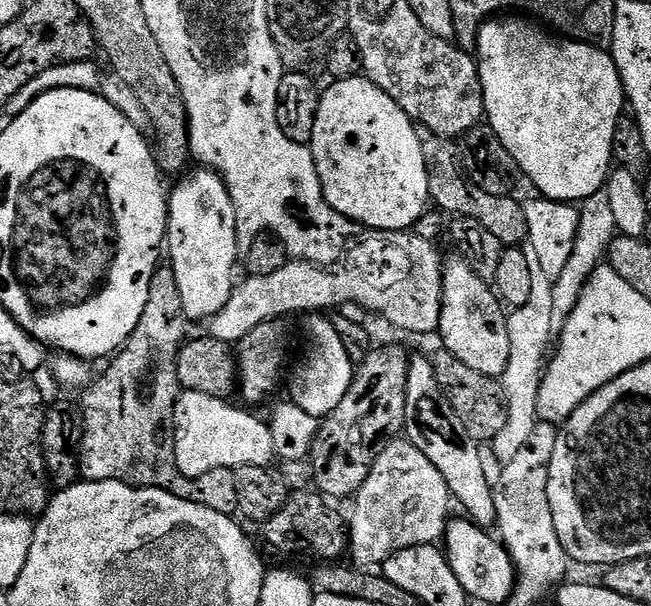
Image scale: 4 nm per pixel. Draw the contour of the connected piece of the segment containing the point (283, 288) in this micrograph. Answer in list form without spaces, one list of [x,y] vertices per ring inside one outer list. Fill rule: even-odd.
[[[372,230],[367,233],[368,237],[361,244],[351,245],[350,251],[343,257],[339,266],[331,268],[310,264],[306,260],[292,260],[285,264],[282,270],[274,270],[274,274],[248,276],[241,284],[239,281],[233,287],[230,298],[222,306],[222,310],[218,310],[218,314],[214,314],[207,321],[207,335],[235,346],[242,338],[246,338],[246,334],[250,334],[250,330],[254,330],[254,326],[262,326],[262,322],[280,320],[291,312],[320,314],[328,310],[324,308],[336,308],[339,304],[357,304],[368,312],[377,312],[386,323],[393,324],[404,332],[417,332],[420,336],[426,335],[427,332],[435,333],[439,329],[442,314],[444,260],[439,250],[426,237],[415,236],[416,234],[412,230],[403,232]]]

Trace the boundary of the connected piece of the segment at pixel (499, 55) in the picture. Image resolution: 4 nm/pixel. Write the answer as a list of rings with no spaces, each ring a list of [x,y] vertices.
[[[493,18],[487,20],[480,28],[480,33],[476,39],[474,59],[476,61],[476,69],[480,72],[480,81],[482,82],[486,123],[488,127],[494,130],[494,134],[498,134],[502,146],[506,146],[506,150],[510,150],[510,158],[514,158],[514,162],[521,170],[523,179],[525,181],[528,179],[540,191],[537,193],[541,197],[565,202],[582,202],[594,195],[595,192],[601,191],[607,185],[610,169],[614,164],[612,158],[614,130],[618,126],[621,115],[626,108],[624,83],[620,80],[618,66],[612,61],[611,51],[595,48],[577,40],[561,38],[559,35],[549,31],[547,27],[541,26],[528,18]]]

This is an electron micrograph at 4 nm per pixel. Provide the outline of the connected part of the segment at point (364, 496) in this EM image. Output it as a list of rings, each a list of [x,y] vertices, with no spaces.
[[[404,438],[385,446],[351,504],[348,552],[351,563],[365,570],[383,565],[398,550],[436,544],[439,536],[441,539],[445,535],[450,519],[450,493],[442,474],[422,450]]]

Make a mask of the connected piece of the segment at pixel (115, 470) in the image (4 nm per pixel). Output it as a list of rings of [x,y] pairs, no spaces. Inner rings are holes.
[[[157,267],[154,278],[150,278],[150,298],[146,298],[146,310],[142,310],[142,318],[138,318],[134,334],[130,334],[124,347],[111,357],[112,365],[83,389],[80,474],[85,481],[117,480],[130,484],[133,488],[161,488],[183,500],[201,504],[210,510],[218,510],[218,514],[235,517],[238,513],[238,490],[234,486],[233,469],[215,468],[193,480],[184,476],[178,470],[169,437],[166,435],[172,407],[182,391],[176,359],[180,348],[186,343],[184,324],[186,325],[186,317],[182,310],[182,300],[178,298],[176,276],[171,267]]]

